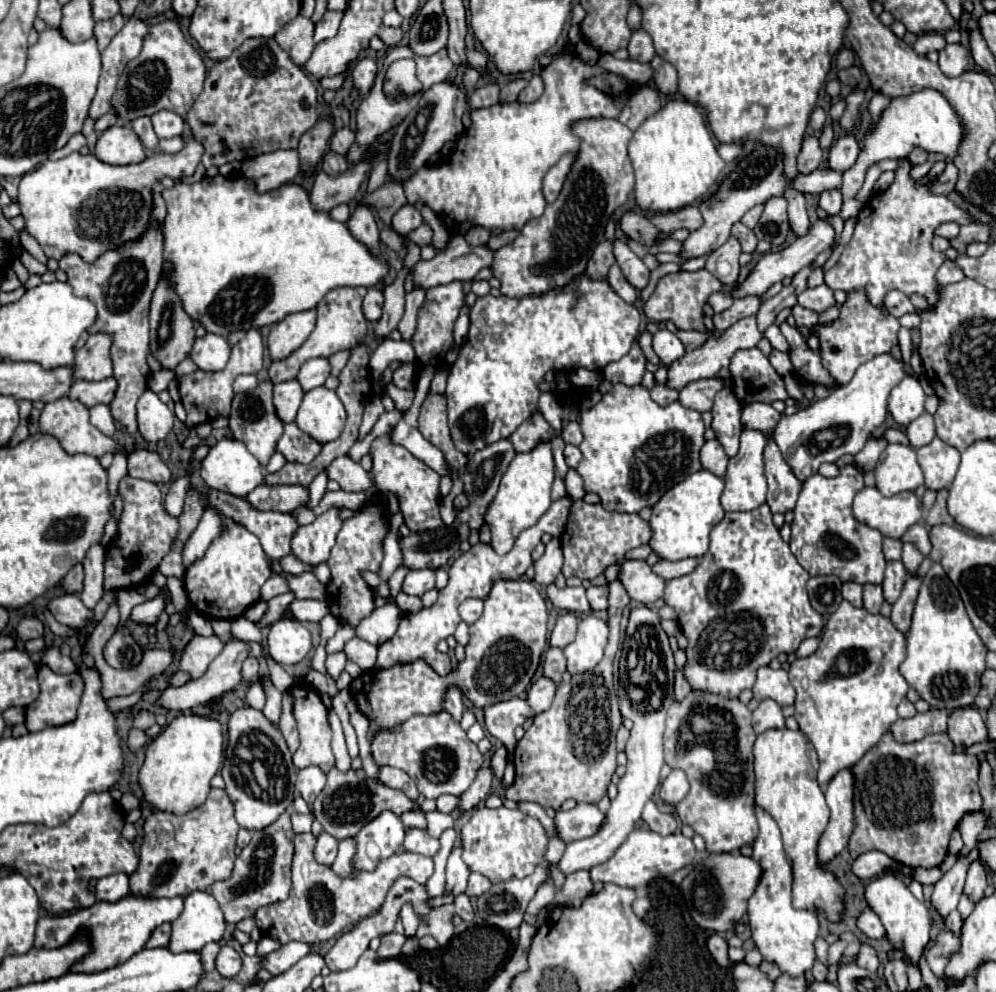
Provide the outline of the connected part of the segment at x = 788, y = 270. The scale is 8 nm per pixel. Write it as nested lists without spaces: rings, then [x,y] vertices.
[[[818,220],[804,238],[796,238],[796,242],[792,242],[788,248],[784,248],[780,252],[768,252],[768,254],[764,254],[758,260],[758,264],[752,268],[752,272],[748,274],[748,278],[742,284],[738,284],[738,288],[732,292],[732,296],[734,298],[744,298],[744,296],[760,296],[760,294],[764,294],[772,284],[782,282],[786,276],[794,276],[798,270],[802,270],[804,266],[808,266],[808,262],[814,262],[814,258],[822,250],[826,250],[828,246],[832,246],[834,236],[836,236],[834,228],[828,222]]]

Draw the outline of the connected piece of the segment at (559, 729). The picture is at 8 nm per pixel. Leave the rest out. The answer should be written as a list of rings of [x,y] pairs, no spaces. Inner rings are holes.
[[[620,580],[610,582],[608,598],[608,626],[610,642],[606,656],[590,670],[572,676],[568,684],[560,684],[556,698],[544,714],[534,718],[534,724],[524,732],[524,738],[516,744],[514,766],[516,780],[506,790],[508,800],[530,800],[542,808],[558,810],[564,800],[598,804],[610,786],[610,778],[616,772],[616,732],[622,724],[618,710],[618,696],[612,684],[612,658],[618,648],[618,630],[622,610],[630,602]]]

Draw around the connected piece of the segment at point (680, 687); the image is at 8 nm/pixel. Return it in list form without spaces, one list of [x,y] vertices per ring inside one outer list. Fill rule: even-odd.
[[[678,670],[676,672],[676,700],[680,702],[680,700],[684,700],[686,698],[686,694],[690,692],[690,686],[688,686],[688,682],[686,682],[686,678],[684,678],[684,674],[682,674],[682,670]]]

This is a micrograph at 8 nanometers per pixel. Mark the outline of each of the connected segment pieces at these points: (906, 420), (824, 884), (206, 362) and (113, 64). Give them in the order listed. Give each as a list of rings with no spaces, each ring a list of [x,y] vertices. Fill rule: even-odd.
[[[904,378],[898,386],[892,388],[888,396],[888,412],[894,422],[900,426],[908,426],[924,412],[926,394],[916,378]]]
[[[768,730],[754,742],[754,774],[756,774],[756,806],[766,810],[782,832],[784,852],[792,864],[792,904],[794,908],[818,910],[828,922],[844,918],[844,888],[840,880],[818,860],[818,840],[828,824],[828,804],[816,782],[818,758],[814,746],[800,730]]]
[[[206,334],[202,338],[196,338],[190,358],[204,372],[218,372],[230,358],[230,344],[224,336]]]
[[[130,18],[124,24],[124,28],[112,38],[108,48],[102,52],[102,72],[100,72],[96,96],[94,96],[90,112],[88,112],[90,118],[98,120],[106,112],[110,112],[110,108],[112,108],[110,98],[112,98],[112,90],[116,90],[118,76],[122,74],[124,66],[132,58],[136,58],[136,54],[140,54],[146,34],[148,34],[148,24],[142,20]]]

